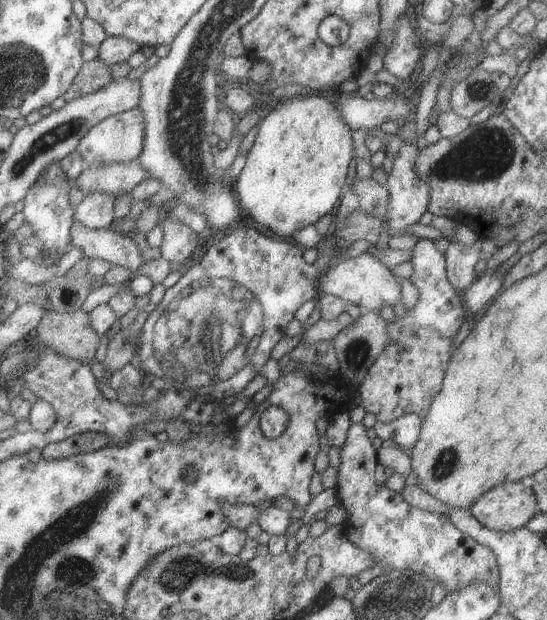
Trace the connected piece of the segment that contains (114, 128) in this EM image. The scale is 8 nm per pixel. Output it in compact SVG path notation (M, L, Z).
M139 106L132 110L108 117L98 123L81 140L78 152L89 165L127 163L138 159L146 143L146 113Z

